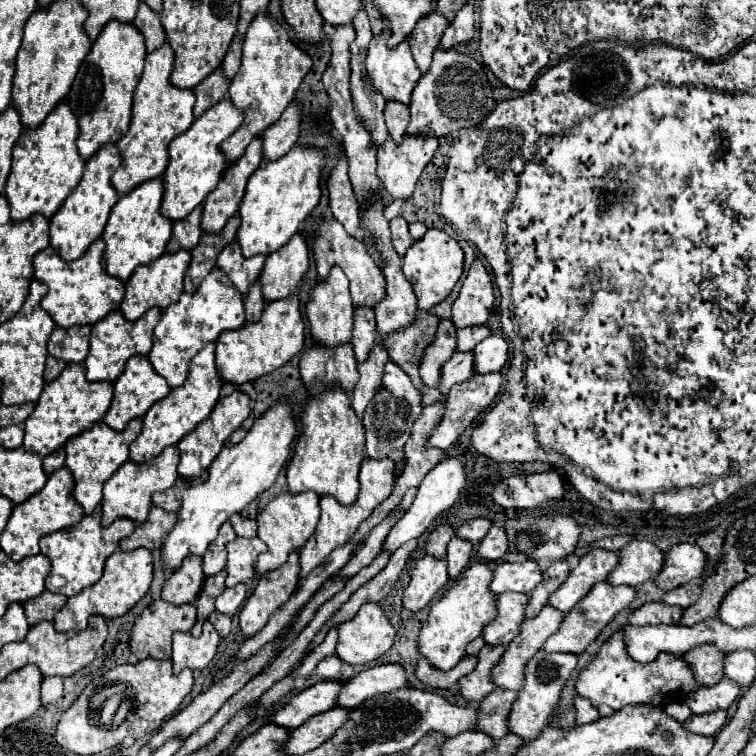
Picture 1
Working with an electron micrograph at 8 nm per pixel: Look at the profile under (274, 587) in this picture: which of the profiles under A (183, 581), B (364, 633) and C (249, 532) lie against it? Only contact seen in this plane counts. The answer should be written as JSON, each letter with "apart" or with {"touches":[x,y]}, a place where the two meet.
{"A":"apart","B":"apart","C":"apart"}

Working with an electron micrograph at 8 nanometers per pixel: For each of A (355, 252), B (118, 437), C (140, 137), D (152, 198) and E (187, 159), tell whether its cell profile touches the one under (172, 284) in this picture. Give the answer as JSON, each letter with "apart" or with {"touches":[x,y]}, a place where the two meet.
{"A":"apart","B":"apart","C":"apart","D":{"touches":[145,264]},"E":"apart"}

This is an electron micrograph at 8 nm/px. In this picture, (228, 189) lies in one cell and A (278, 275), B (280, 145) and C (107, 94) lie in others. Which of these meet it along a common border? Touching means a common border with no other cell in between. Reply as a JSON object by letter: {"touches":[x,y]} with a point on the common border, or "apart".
{"A":"apart","B":{"touches":[261,147]},"C":"apart"}

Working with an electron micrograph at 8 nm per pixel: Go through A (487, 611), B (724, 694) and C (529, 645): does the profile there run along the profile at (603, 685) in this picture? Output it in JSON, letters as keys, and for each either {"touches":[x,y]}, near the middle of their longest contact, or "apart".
{"A":"apart","B":{"touches":[690,692]},"C":"apart"}

